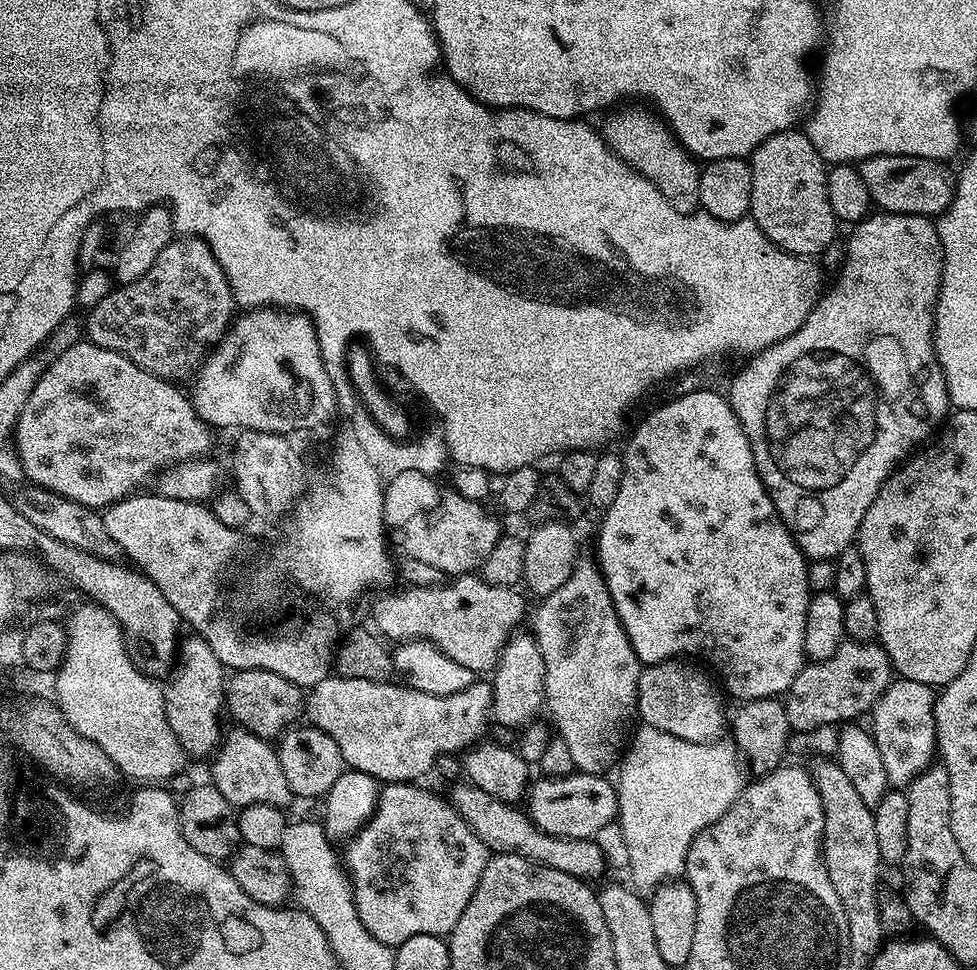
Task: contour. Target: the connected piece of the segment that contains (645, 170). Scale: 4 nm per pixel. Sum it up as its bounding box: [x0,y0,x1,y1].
[602,106,701,214]

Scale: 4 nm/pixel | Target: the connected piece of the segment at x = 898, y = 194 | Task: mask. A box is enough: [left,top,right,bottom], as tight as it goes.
[858,154,956,218]

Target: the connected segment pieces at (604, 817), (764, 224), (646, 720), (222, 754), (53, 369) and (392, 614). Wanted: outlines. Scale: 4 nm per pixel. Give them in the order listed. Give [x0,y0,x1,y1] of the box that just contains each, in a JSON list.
[[526,770,620,840],[750,130,838,258],[637,659,726,744],[210,726,294,810],[14,342,213,510],[372,574,524,674]]

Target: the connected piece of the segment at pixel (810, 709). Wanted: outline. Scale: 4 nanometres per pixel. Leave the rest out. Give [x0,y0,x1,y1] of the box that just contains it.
[782,640,894,733]

